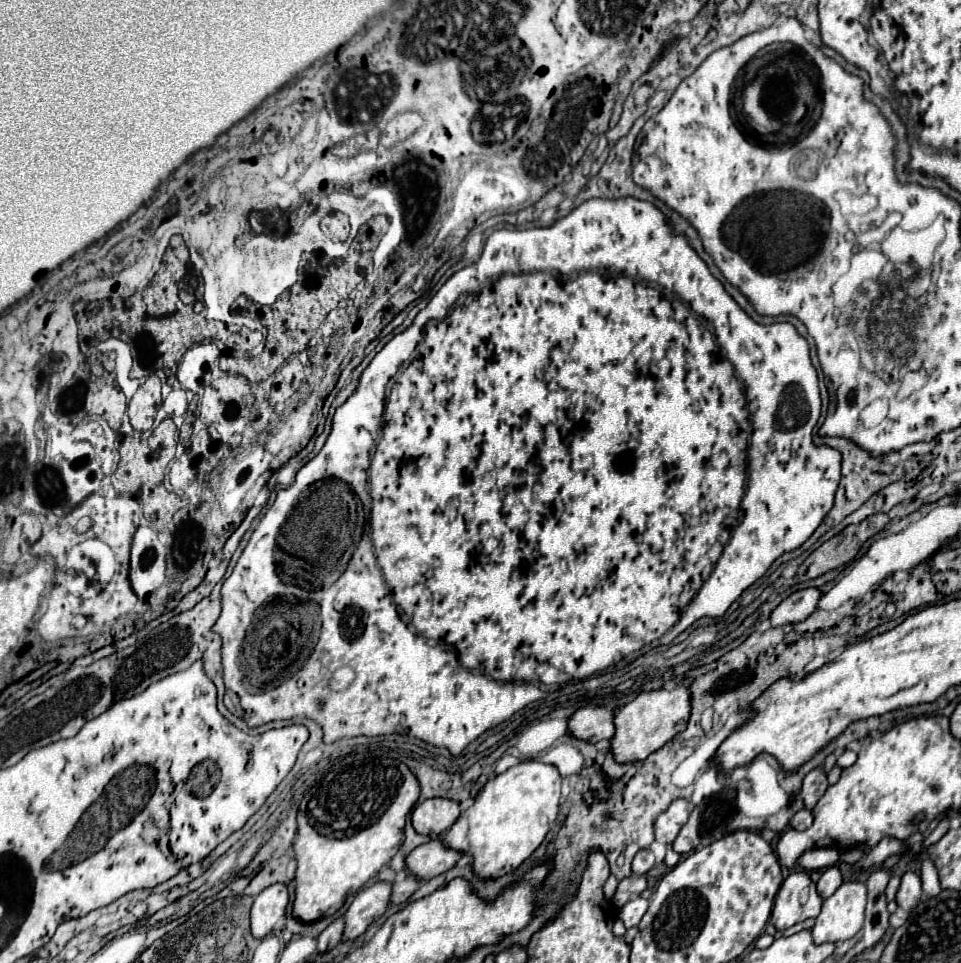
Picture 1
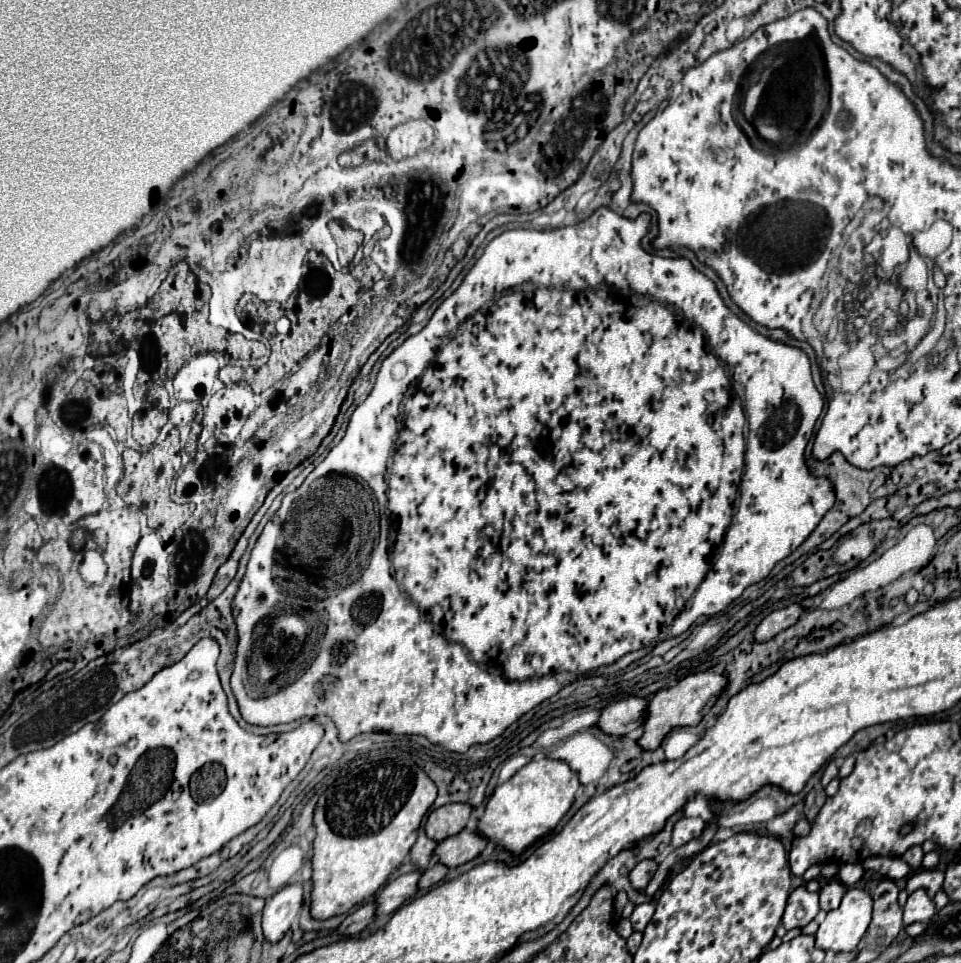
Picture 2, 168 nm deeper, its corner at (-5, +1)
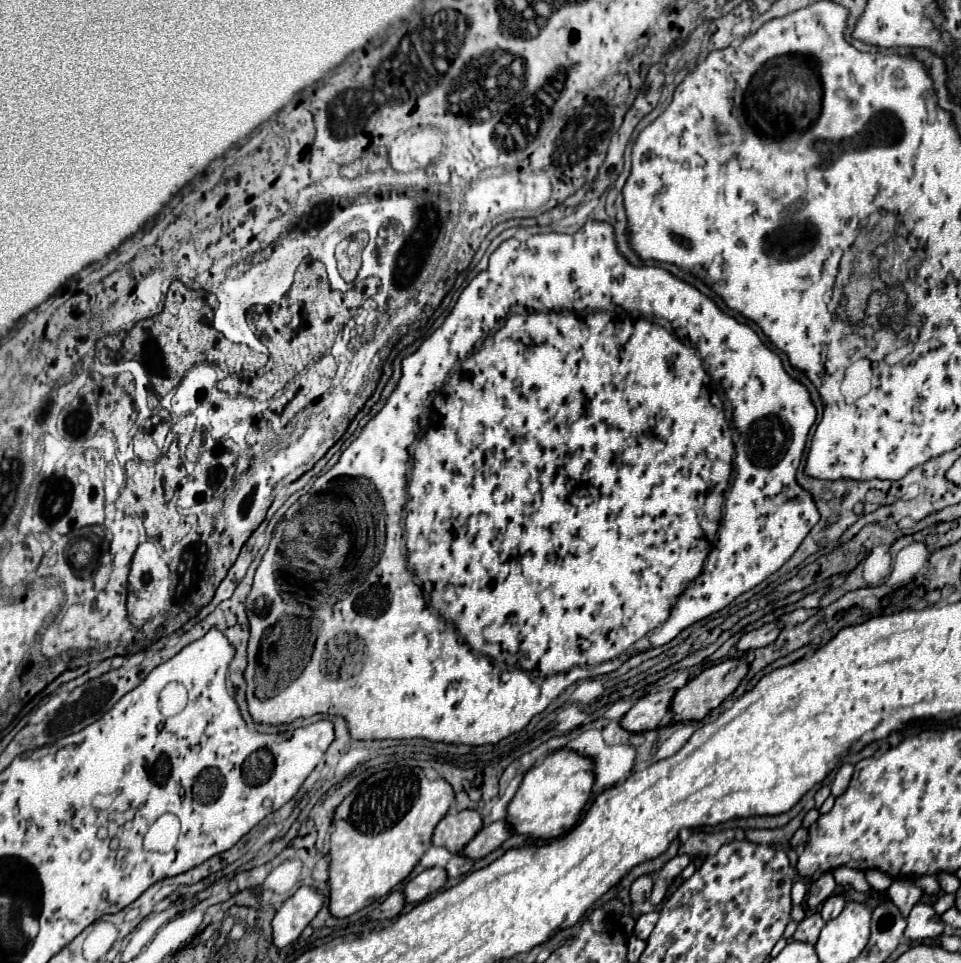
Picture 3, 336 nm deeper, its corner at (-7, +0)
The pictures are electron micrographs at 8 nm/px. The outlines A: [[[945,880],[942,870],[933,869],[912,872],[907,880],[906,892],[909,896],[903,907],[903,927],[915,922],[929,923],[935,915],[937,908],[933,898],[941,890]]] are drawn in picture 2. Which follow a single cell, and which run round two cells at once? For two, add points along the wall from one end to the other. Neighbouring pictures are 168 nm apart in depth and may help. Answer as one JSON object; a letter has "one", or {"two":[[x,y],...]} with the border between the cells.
{"A":{"two":[[909,895],[916,889],[922,888],[932,899]]}}

